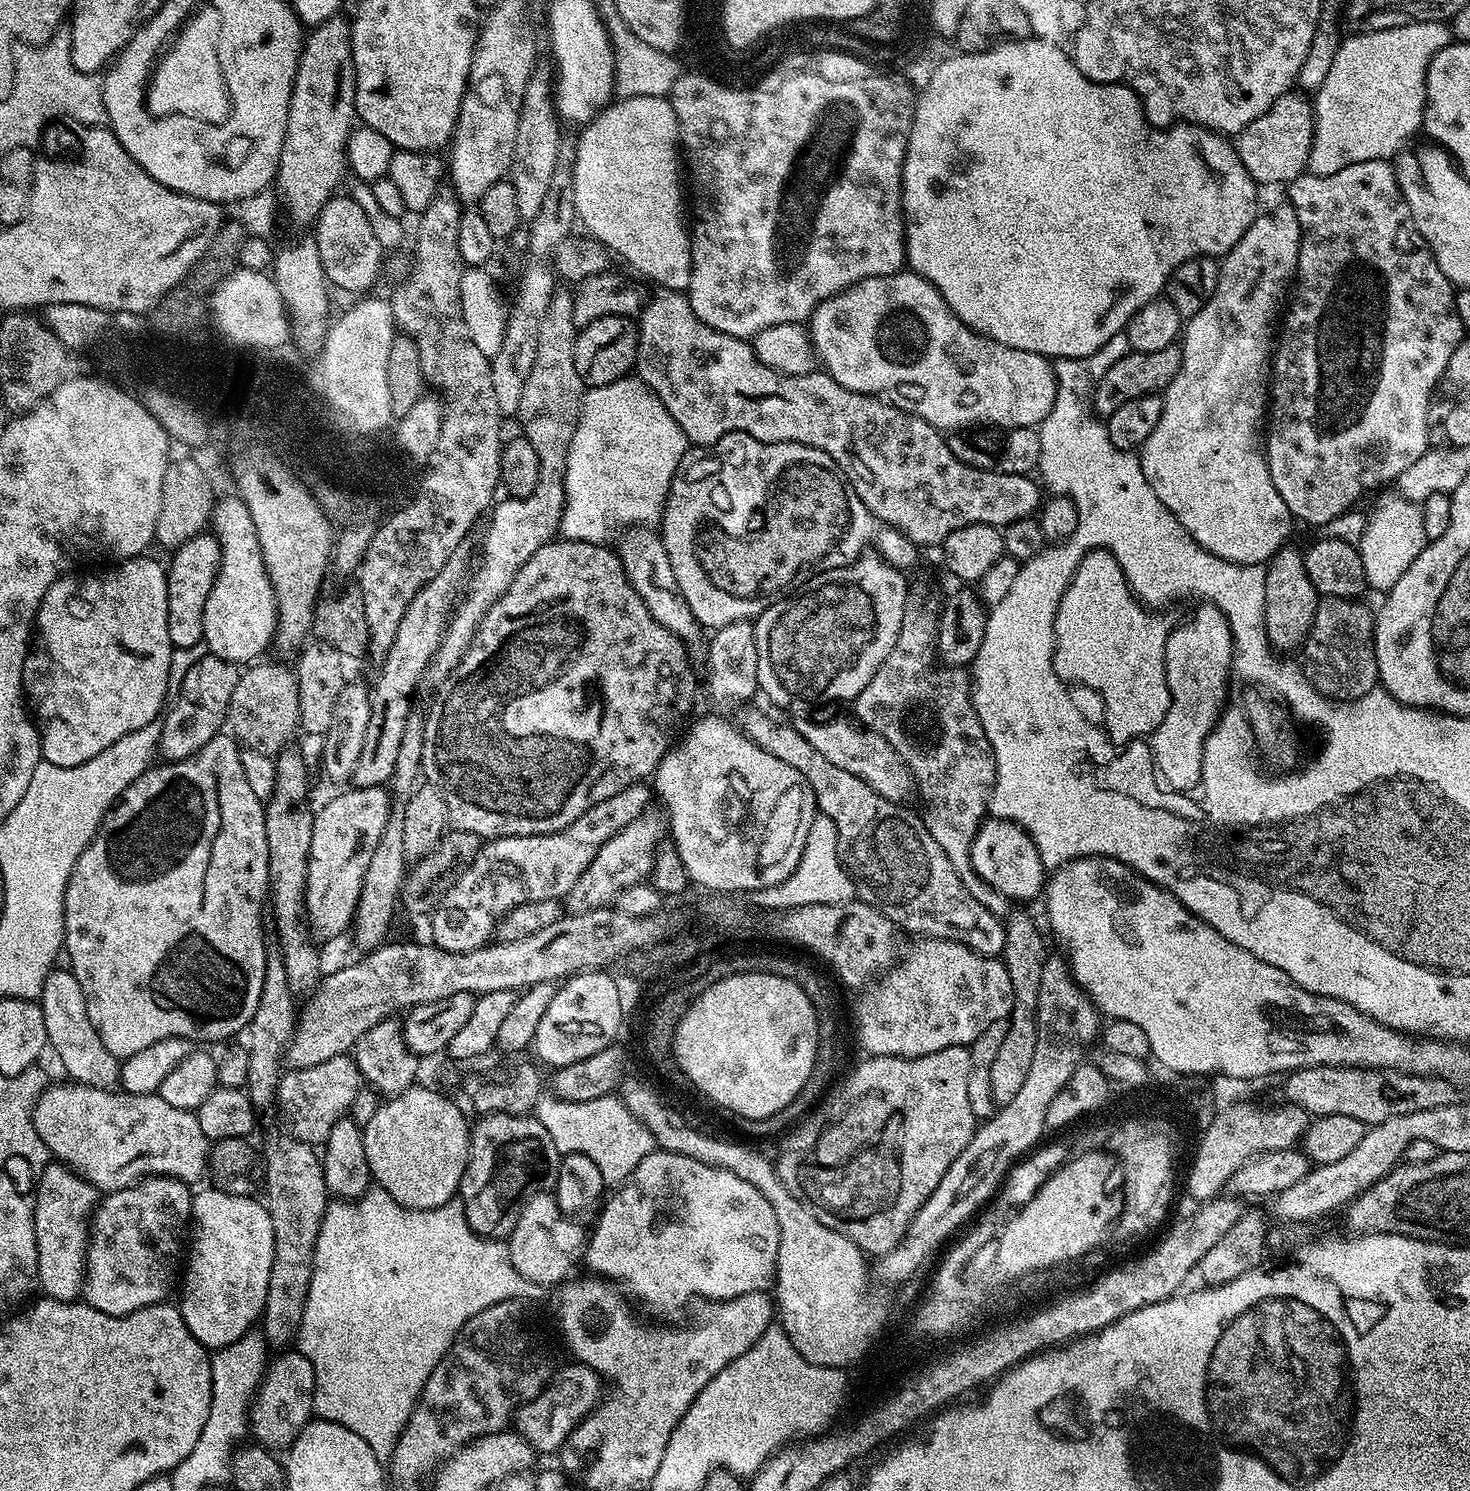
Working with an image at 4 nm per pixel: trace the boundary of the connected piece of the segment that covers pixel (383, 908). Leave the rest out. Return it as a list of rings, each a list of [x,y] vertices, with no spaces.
[[[396,806],[393,807],[392,813],[390,814],[390,818],[386,822],[386,834],[382,834],[382,838],[378,842],[378,850],[374,850],[374,858],[370,858],[370,866],[366,869],[366,874],[364,875],[364,881],[362,882],[362,890],[360,891],[360,897],[358,898],[358,906],[356,907],[356,914],[352,918],[352,926],[350,929],[350,936],[353,936],[356,939],[356,944],[360,948],[360,950],[371,950],[374,948],[380,947],[381,944],[385,943],[389,939],[388,936],[388,927],[392,924],[392,919],[396,916],[396,906],[398,910],[398,905],[401,903],[400,901],[400,891],[402,890],[402,886],[404,885],[404,873],[406,871],[406,857],[404,854],[404,847],[402,846],[402,820],[404,818],[404,809],[403,807]]]

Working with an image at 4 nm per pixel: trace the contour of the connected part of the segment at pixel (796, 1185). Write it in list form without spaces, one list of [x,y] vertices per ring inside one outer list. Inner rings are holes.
[[[950,1046],[925,1056],[864,1058],[845,1084],[833,1087],[814,1110],[783,1137],[780,1157],[774,1160],[778,1178],[782,1178],[786,1190],[804,1201],[827,1228],[853,1240],[869,1257],[885,1256],[902,1242],[914,1214],[918,1214],[926,1198],[934,1194],[938,1182],[942,1182],[942,1174],[950,1170],[954,1158],[966,1150],[966,1142],[976,1133],[978,1118],[974,1110],[970,1110],[970,1072],[971,1054],[964,1046]],[[891,1116],[896,1116],[904,1128],[892,1128],[877,1140],[856,1141],[856,1128],[866,1131],[867,1120],[888,1120]],[[835,1132],[837,1144],[832,1140],[820,1144],[820,1136],[832,1136]]]

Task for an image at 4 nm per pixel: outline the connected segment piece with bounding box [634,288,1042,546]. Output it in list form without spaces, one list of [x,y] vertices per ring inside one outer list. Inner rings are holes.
[[[660,288],[657,293],[649,300],[647,297],[638,313],[640,337],[634,372],[659,398],[662,406],[670,410],[670,418],[682,426],[693,445],[707,446],[731,432],[745,432],[767,444],[794,442],[822,450],[834,458],[854,486],[858,498],[862,498],[881,525],[896,528],[918,546],[943,545],[950,533],[967,524],[989,524],[1003,529],[1004,525],[1031,516],[1041,507],[1042,488],[1031,475],[1006,474],[999,470],[987,472],[966,466],[950,454],[941,429],[930,426],[930,422],[903,412],[879,396],[846,390],[846,386],[834,382],[823,370],[813,370],[804,376],[787,376],[770,370],[770,366],[756,357],[747,339],[722,334],[722,330],[706,326],[706,322],[694,314],[684,292]]]

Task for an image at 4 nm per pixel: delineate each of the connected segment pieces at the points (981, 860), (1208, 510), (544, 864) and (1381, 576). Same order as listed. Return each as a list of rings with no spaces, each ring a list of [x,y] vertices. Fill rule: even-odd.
[[[985,819],[976,831],[970,850],[972,869],[994,890],[1006,894],[1009,902],[1032,900],[1041,895],[1046,883],[1046,869],[1038,854],[1038,846],[1030,834],[1012,820]]]
[[[1281,202],[1269,212],[1261,211],[1250,230],[1224,253],[1219,261],[1220,273],[1214,294],[1206,306],[1202,306],[1198,314],[1187,317],[1183,325],[1182,366],[1162,393],[1162,418],[1158,418],[1158,426],[1150,430],[1150,438],[1138,449],[1146,482],[1150,482],[1162,506],[1182,522],[1198,546],[1235,564],[1264,564],[1271,560],[1279,548],[1289,543],[1288,535],[1294,525],[1294,517],[1286,502],[1282,502],[1282,494],[1274,490],[1262,429],[1270,404],[1274,329],[1282,312],[1280,303],[1283,300],[1285,303],[1296,274],[1299,253],[1298,214],[1294,214],[1287,202]]]
[[[647,783],[631,784],[626,786],[626,790],[614,794],[614,798],[606,798],[606,802],[598,802],[598,806],[590,806],[590,810],[586,810],[586,814],[582,814],[582,818],[578,818],[570,826],[566,826],[554,834],[507,836],[487,841],[481,847],[478,855],[461,871],[465,872],[460,877],[457,875],[451,881],[450,887],[441,896],[440,903],[436,905],[435,912],[431,913],[431,943],[447,952],[478,950],[493,939],[496,926],[505,912],[528,902],[560,900],[568,893],[570,886],[574,886],[574,882],[578,882],[578,878],[582,878],[582,870],[586,870],[586,866],[590,866],[590,862],[594,862],[598,850],[602,850],[604,843],[614,834],[618,834],[618,830],[630,826],[630,822],[634,822],[634,818],[649,811],[651,804],[648,803],[651,800],[654,800],[654,792]]]
[[[1393,494],[1384,496],[1372,508],[1368,521],[1364,524],[1364,533],[1358,539],[1362,570],[1366,574],[1366,585],[1369,589],[1377,588],[1380,594],[1387,594],[1410,570],[1410,562],[1422,554],[1428,543],[1426,530],[1422,526],[1422,507],[1417,501],[1407,500],[1405,496]]]

